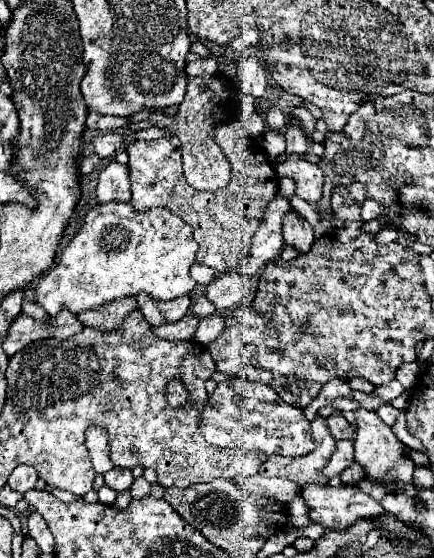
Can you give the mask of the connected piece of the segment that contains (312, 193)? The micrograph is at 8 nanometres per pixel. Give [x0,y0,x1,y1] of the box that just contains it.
[274,153,322,203]

